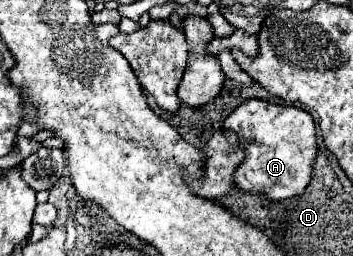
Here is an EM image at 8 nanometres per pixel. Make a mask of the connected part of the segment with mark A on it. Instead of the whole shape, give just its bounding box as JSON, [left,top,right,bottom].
[225,98,317,202]

